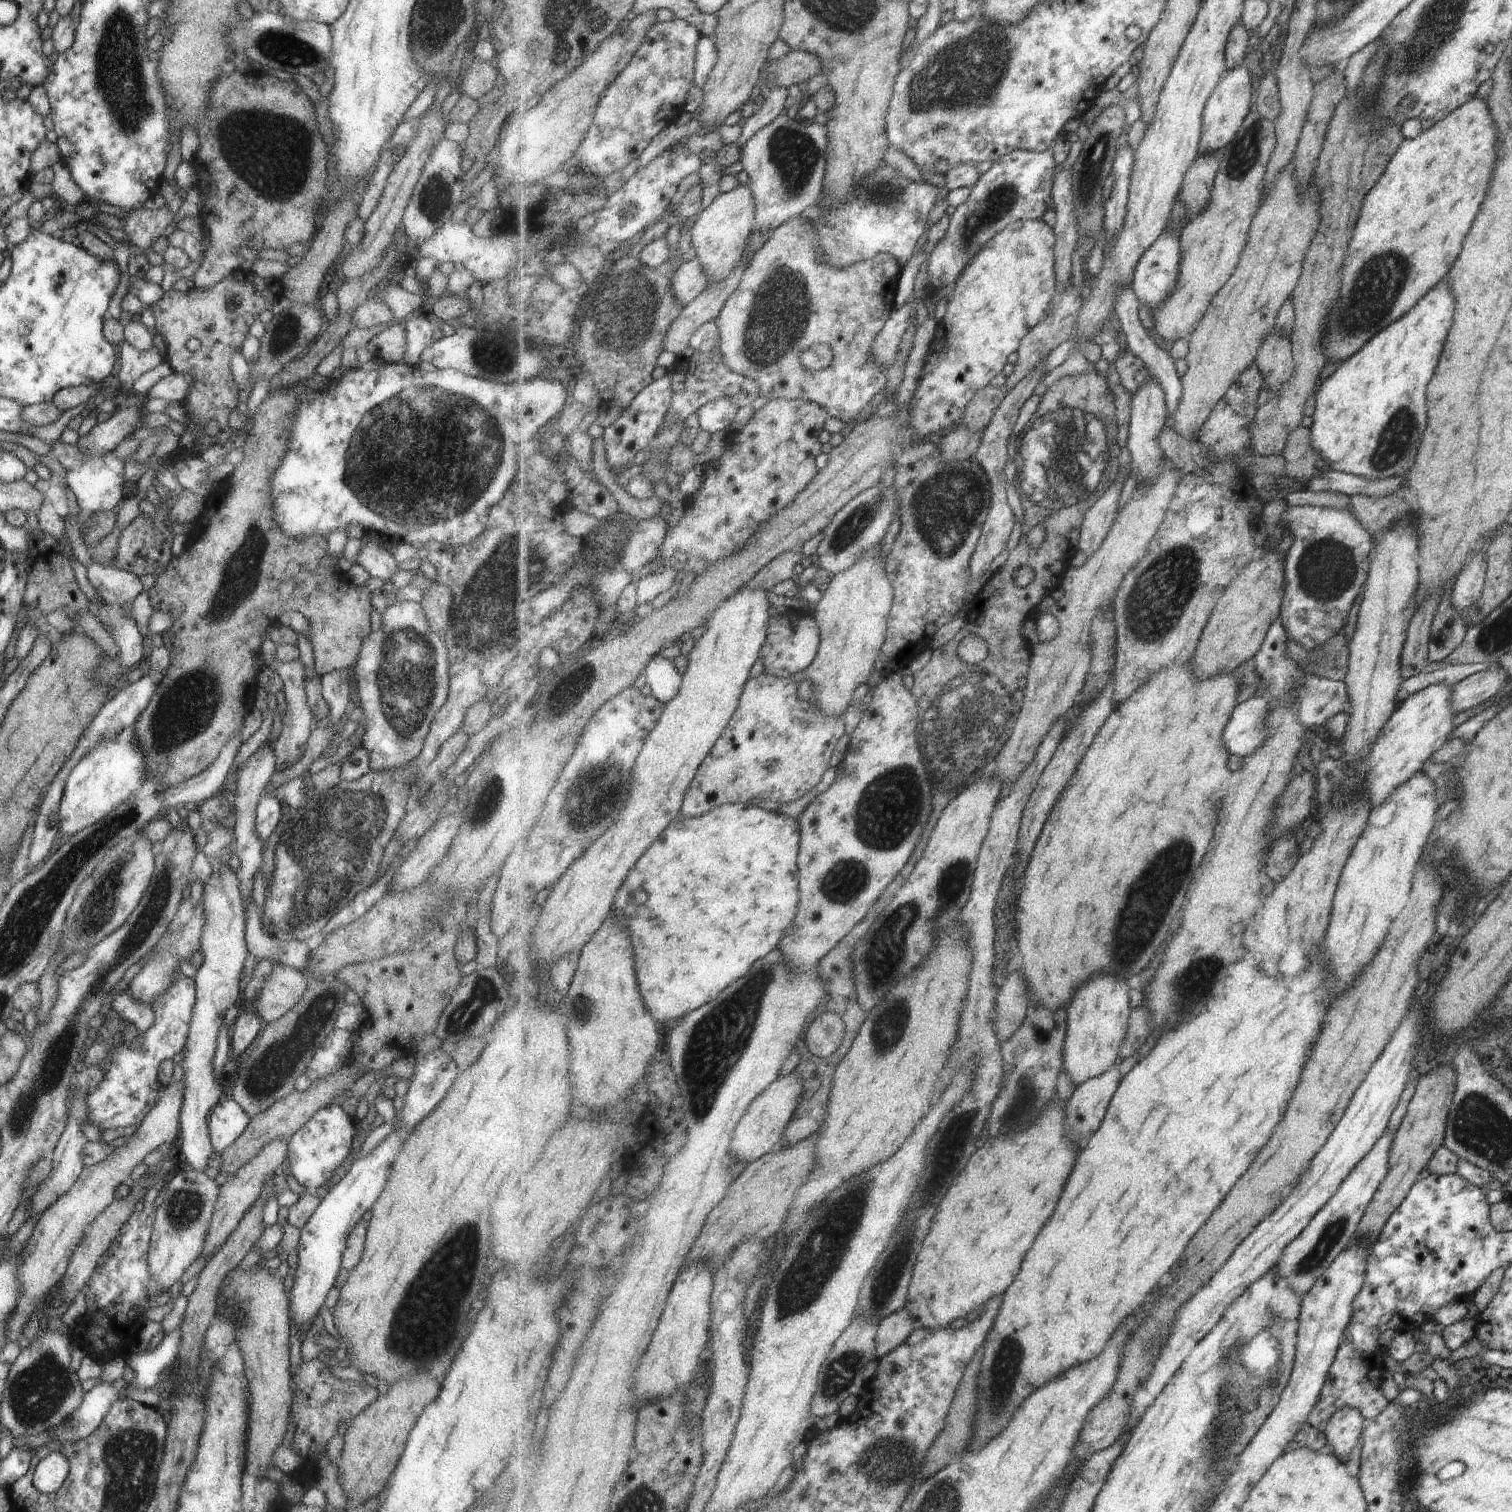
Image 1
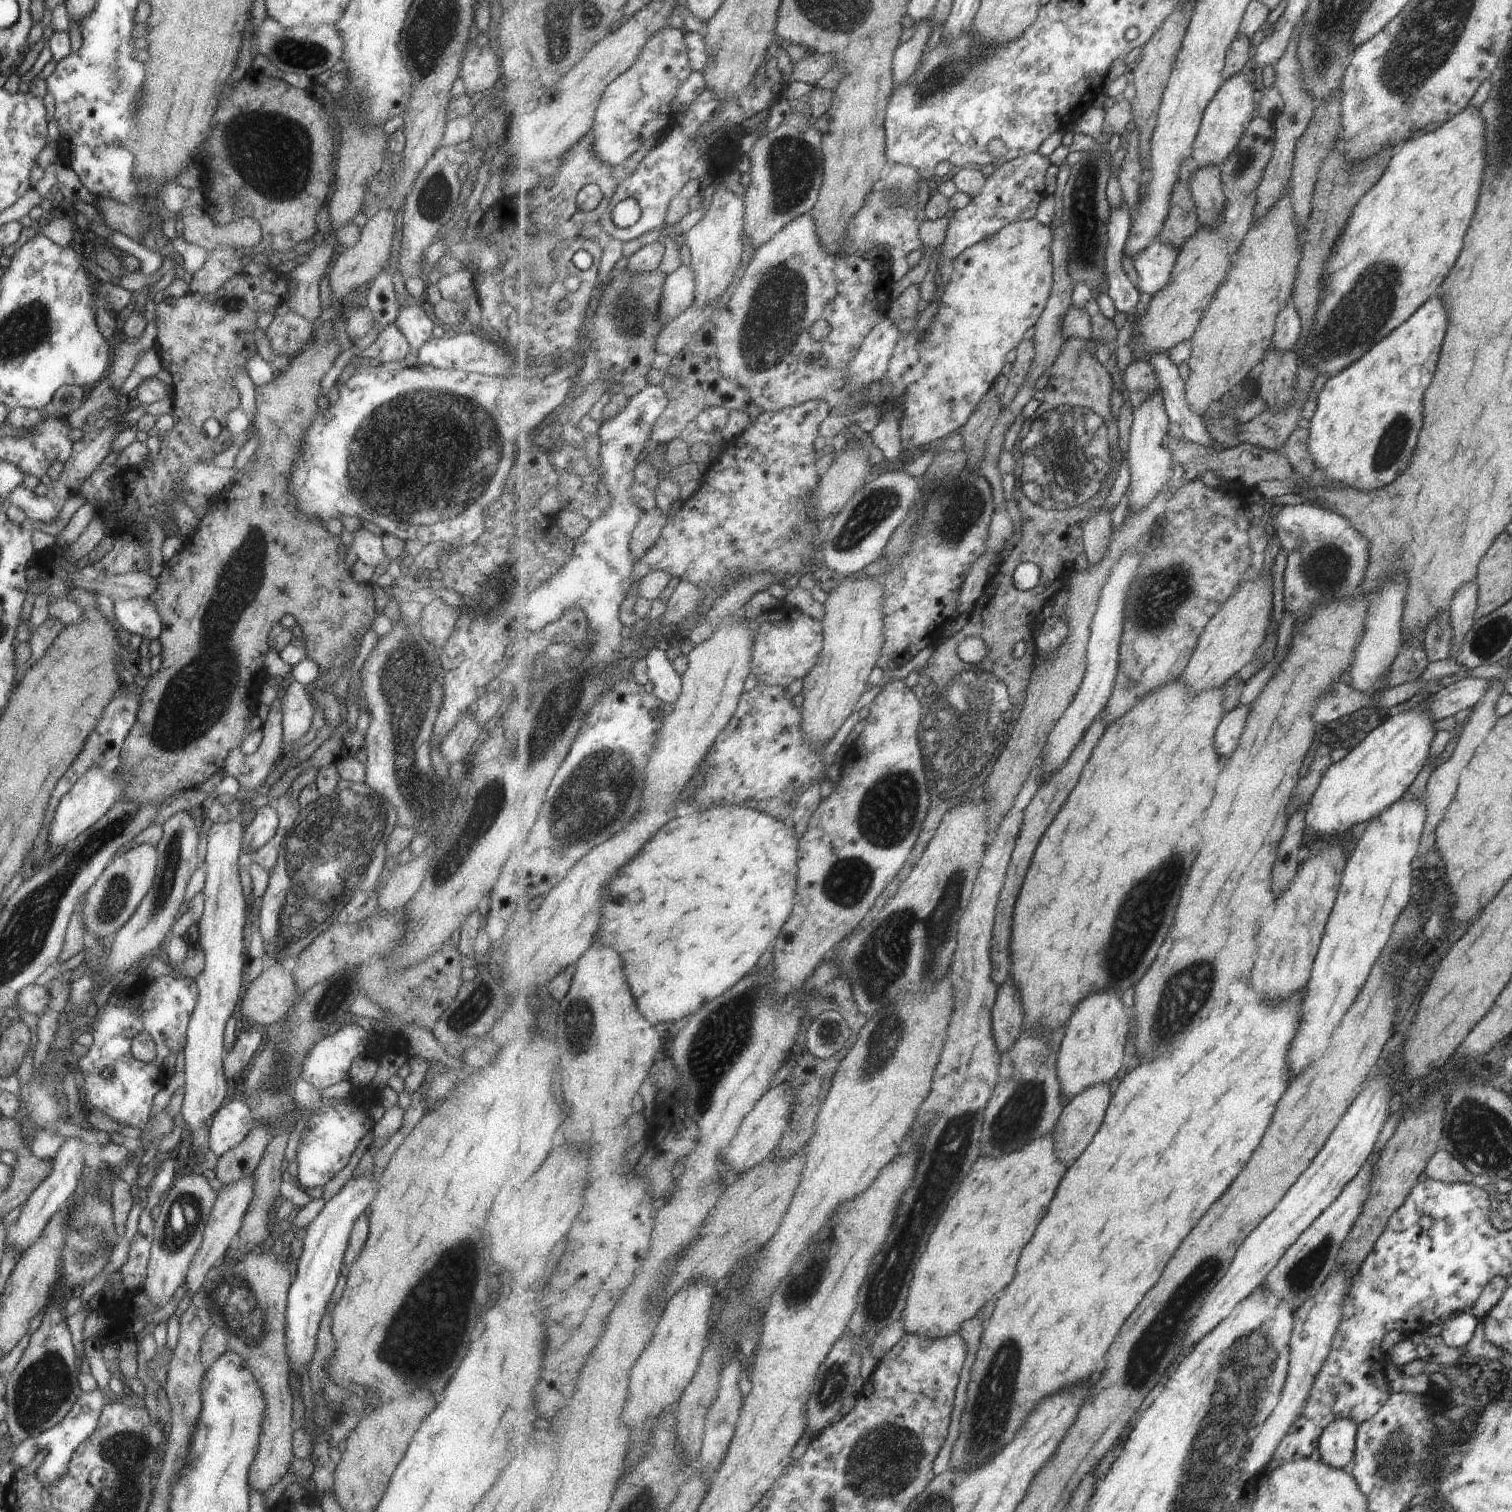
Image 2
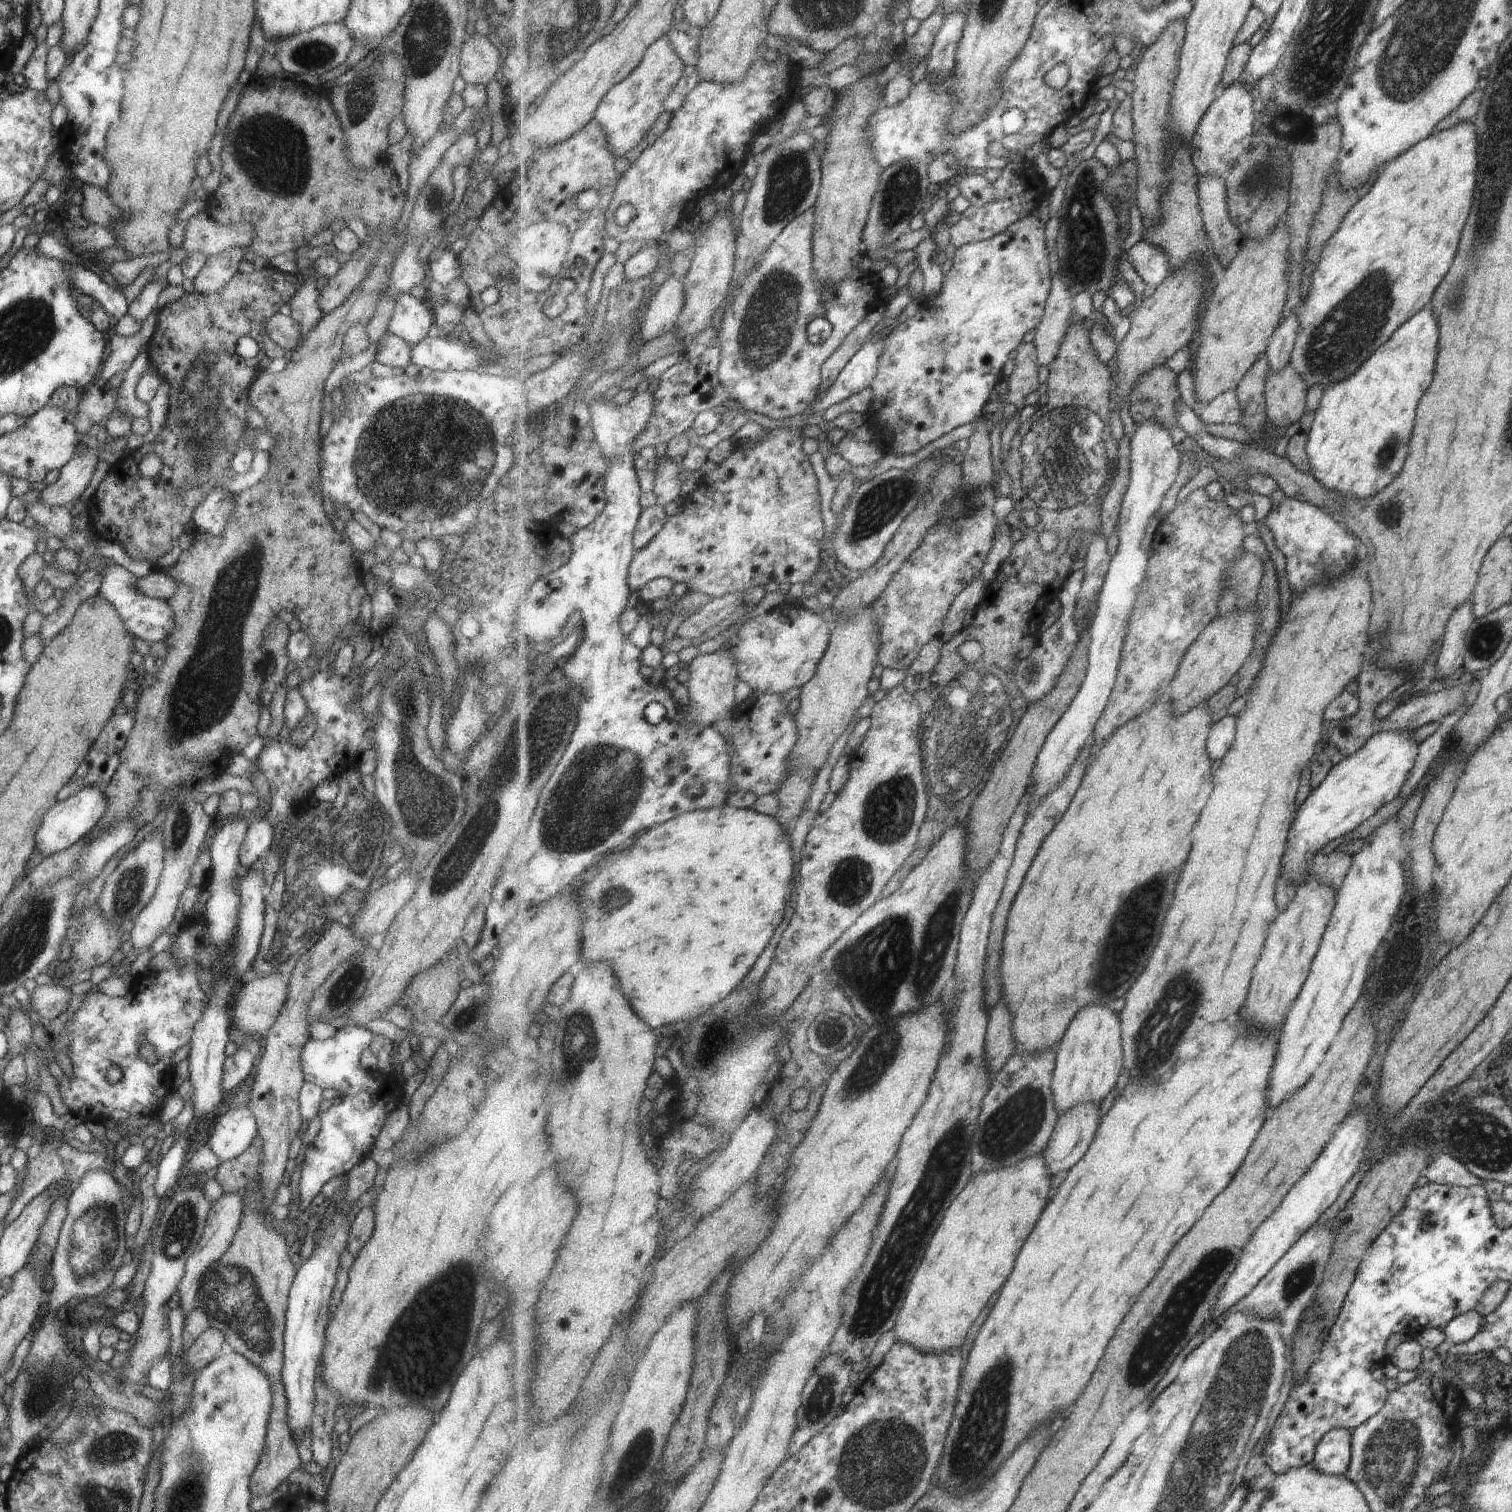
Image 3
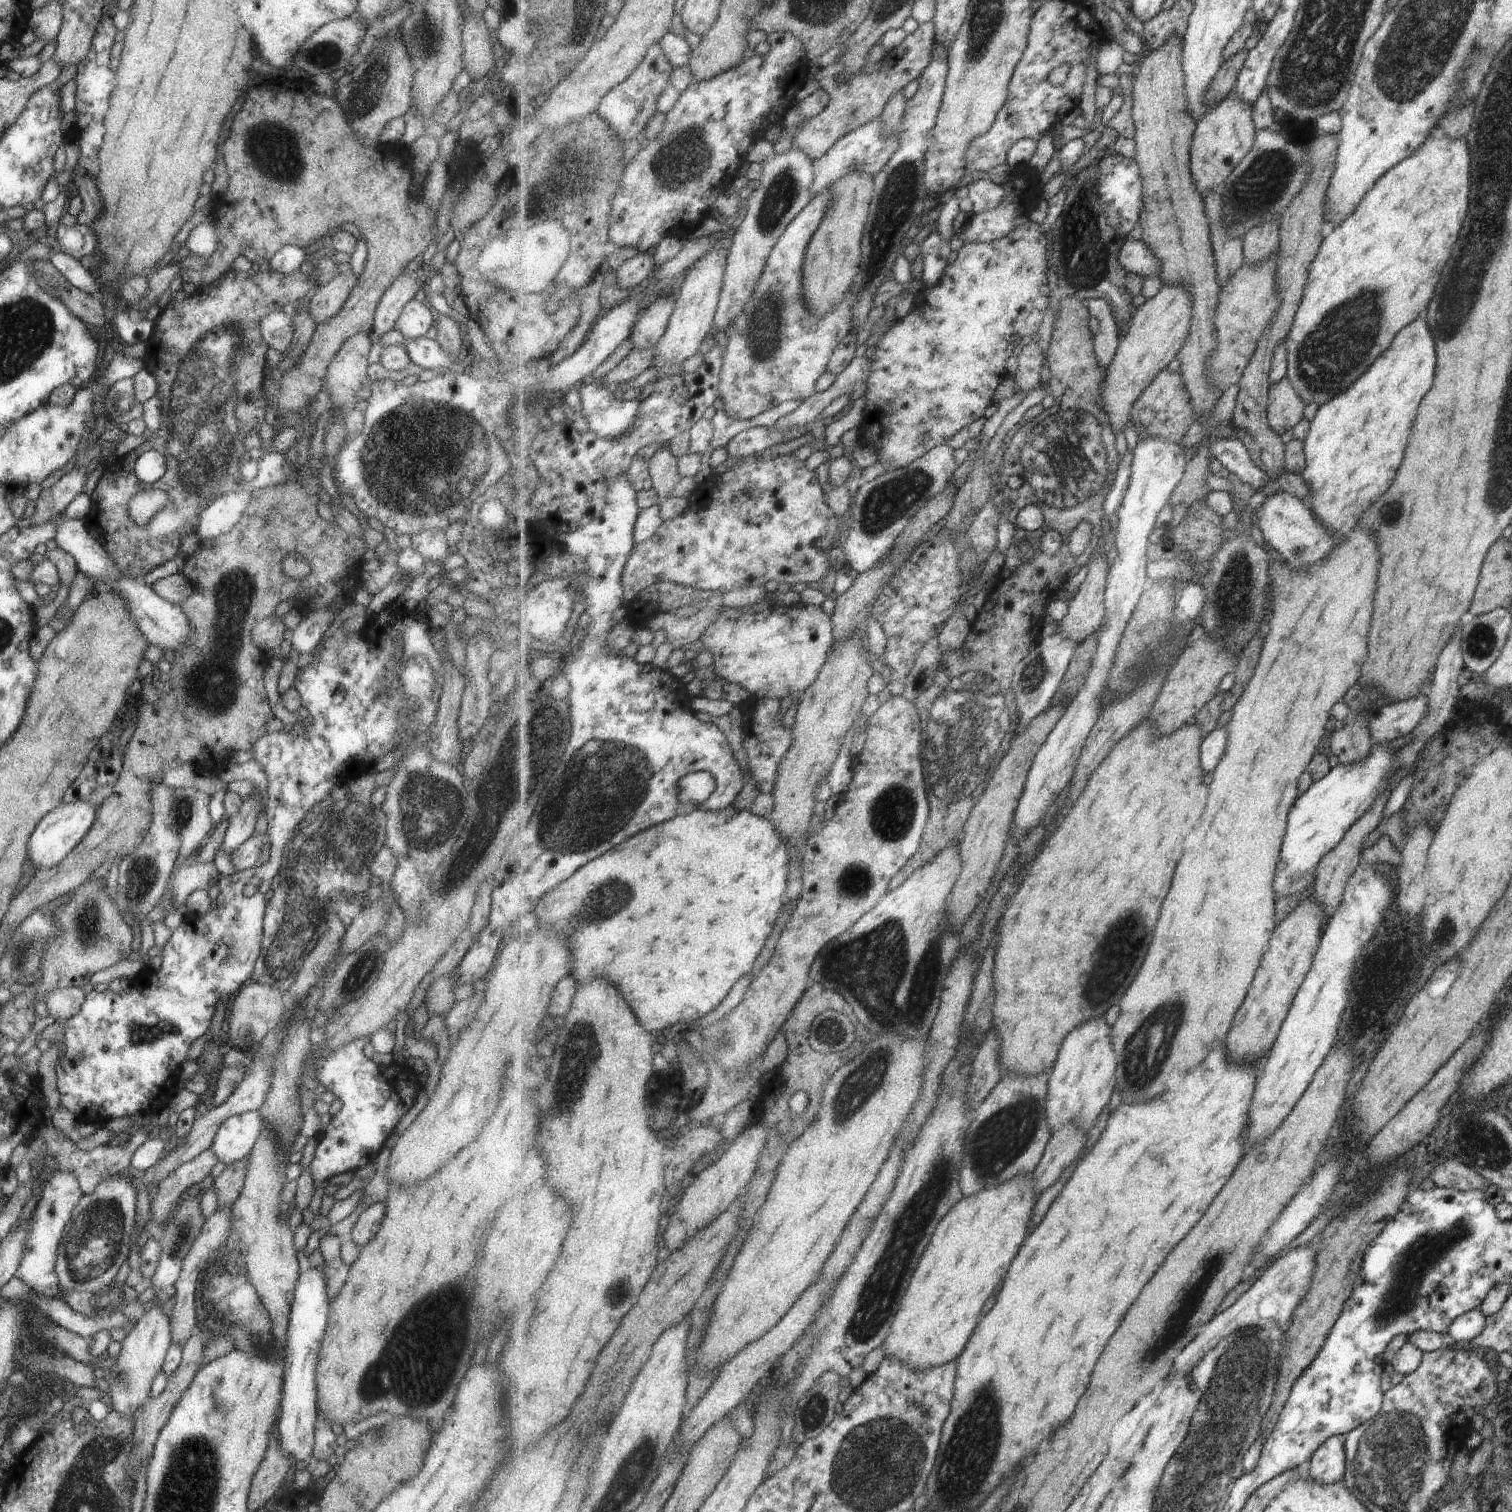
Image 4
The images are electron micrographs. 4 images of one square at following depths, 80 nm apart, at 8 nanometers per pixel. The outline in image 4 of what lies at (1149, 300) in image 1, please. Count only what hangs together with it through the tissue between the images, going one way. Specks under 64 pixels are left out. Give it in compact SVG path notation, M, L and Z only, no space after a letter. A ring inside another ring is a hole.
M1126 240L1120 252L1121 264L1140 277L1159 277L1162 272L1161 263L1154 252L1143 240Z

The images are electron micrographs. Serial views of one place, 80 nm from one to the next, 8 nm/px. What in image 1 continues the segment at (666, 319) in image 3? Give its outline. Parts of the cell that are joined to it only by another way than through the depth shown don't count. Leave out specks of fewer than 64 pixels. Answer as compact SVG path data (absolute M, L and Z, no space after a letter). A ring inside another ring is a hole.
M697 256L679 266L671 284L675 300L681 307L691 304L708 287L706 272Z

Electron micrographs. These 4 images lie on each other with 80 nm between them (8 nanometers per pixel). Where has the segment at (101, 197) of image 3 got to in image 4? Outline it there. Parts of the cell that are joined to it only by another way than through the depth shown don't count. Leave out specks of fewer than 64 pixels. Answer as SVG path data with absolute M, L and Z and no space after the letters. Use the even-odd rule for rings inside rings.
M76 169L71 173L69 182L74 184L77 194L82 200L82 209L76 216L76 222L88 225L90 222L93 222L97 212L101 210L101 200L99 200L97 188L93 184L93 178L86 175L85 172L80 172Z

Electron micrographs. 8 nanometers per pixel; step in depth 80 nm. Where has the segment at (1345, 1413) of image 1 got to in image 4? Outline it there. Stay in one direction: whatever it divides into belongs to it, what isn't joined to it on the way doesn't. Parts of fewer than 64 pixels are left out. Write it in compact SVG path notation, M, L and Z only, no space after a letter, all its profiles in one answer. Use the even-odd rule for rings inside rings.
M1329 1437L1307 1462L1305 1476L1314 1483L1333 1484L1341 1480L1345 1470L1345 1448L1337 1437Z

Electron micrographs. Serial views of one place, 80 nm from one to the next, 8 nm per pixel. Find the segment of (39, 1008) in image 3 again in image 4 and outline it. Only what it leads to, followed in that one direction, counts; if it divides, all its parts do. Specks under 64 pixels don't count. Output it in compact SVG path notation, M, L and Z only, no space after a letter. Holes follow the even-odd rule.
M67 987L55 989L44 996L48 1015L56 1018L68 1019L79 1012L84 1001L81 987Z

